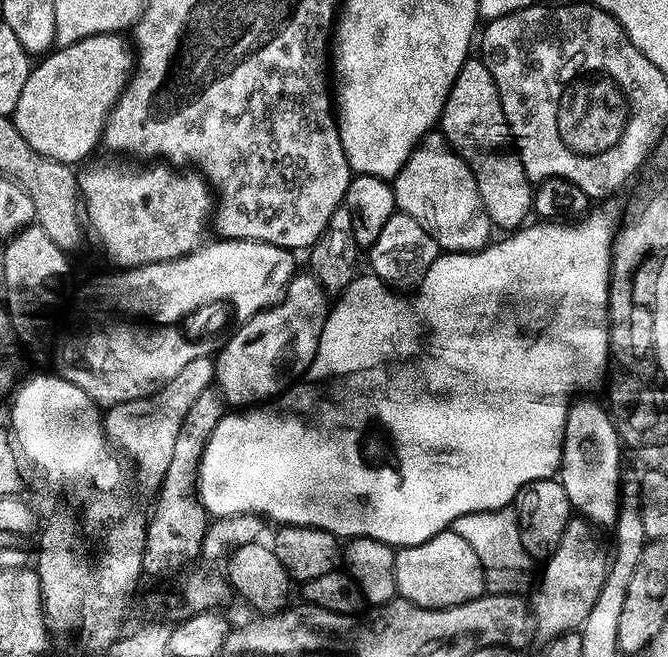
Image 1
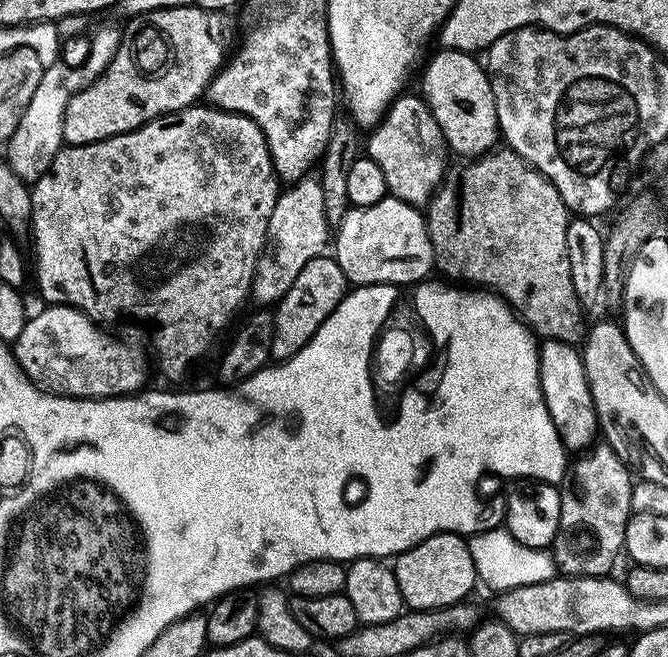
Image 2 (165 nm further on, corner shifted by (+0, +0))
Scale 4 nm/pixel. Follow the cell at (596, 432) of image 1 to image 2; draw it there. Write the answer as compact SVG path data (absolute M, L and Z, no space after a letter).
M547 341L540 350L540 381L548 413L565 449L572 454L587 453L597 443L601 430L581 349L575 344Z

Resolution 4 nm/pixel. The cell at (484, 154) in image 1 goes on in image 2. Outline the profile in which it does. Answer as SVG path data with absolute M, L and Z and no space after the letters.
M466 52L440 53L427 61L424 72L423 99L434 114L438 126L444 135L444 141L453 153L464 158L487 156L501 143L498 106L494 98L492 80L488 77L485 65L480 64L475 55Z

